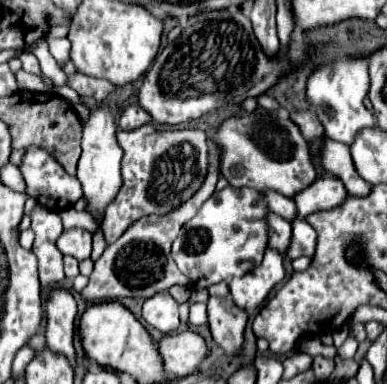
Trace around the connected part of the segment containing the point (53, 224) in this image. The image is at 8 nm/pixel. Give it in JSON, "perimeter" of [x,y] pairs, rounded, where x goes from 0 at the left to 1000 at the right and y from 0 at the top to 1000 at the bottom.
{"perimeter":[[[106,531],[85,542],[75,568],[90,604],[90,630],[80,651],[101,677],[101,724],[111,755],[121,760],[168,729],[163,661],[142,641],[147,620],[163,609],[163,583],[142,547],[121,547]]]}

